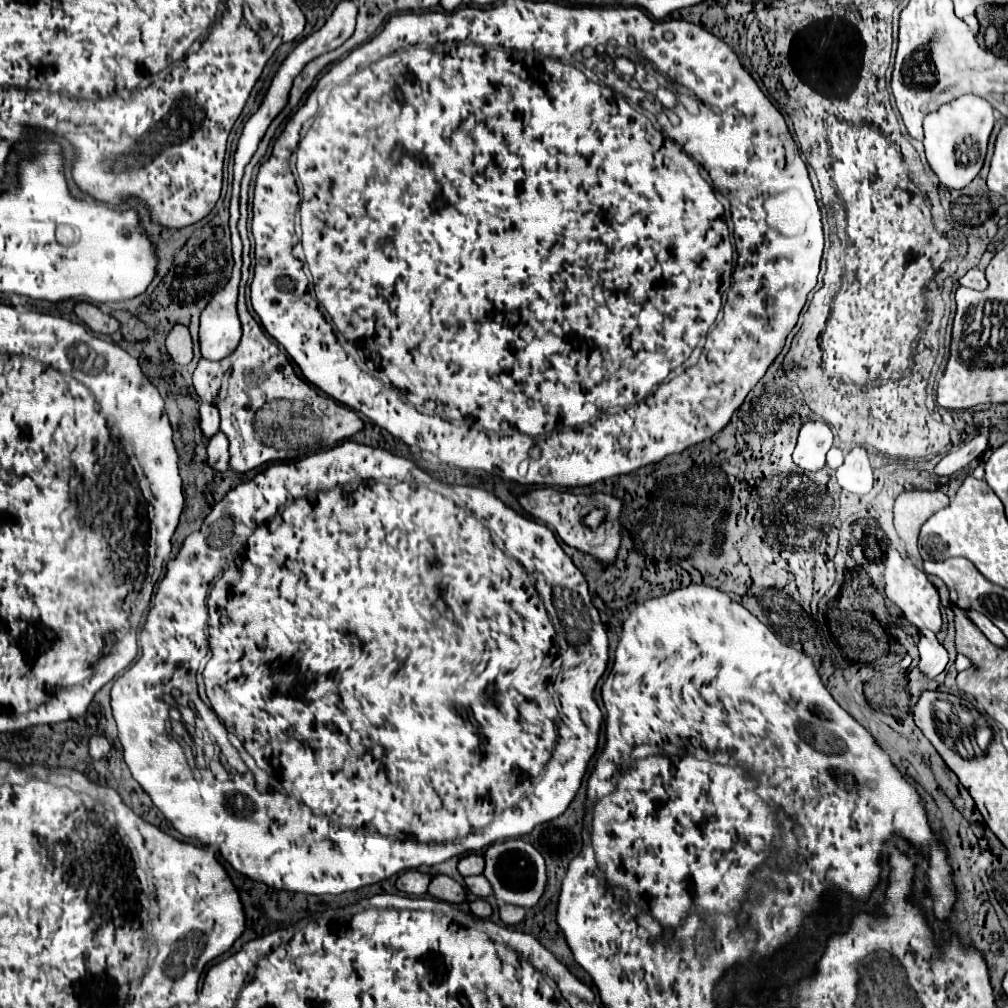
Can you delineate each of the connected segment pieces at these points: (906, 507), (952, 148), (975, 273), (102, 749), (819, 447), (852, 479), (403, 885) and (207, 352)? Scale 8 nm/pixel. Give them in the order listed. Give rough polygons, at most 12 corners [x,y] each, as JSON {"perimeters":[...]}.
{"perimeters":[[[910,490],[894,502],[894,528],[916,568],[920,526],[948,506],[942,492]],[[974,94],[926,116],[926,158],[944,186],[978,176],[996,122]],[[978,268],[968,270],[958,282],[974,290],[986,290],[988,282]],[[104,736],[90,738],[90,756],[100,760],[110,752]],[[808,420],[798,434],[792,460],[808,472],[826,462],[832,430]],[[852,448],[836,470],[846,492],[874,486],[868,452]],[[408,870],[396,888],[412,896],[428,892],[430,874]],[[240,256],[230,282],[200,316],[200,352],[222,360],[242,336],[236,314]]]}

